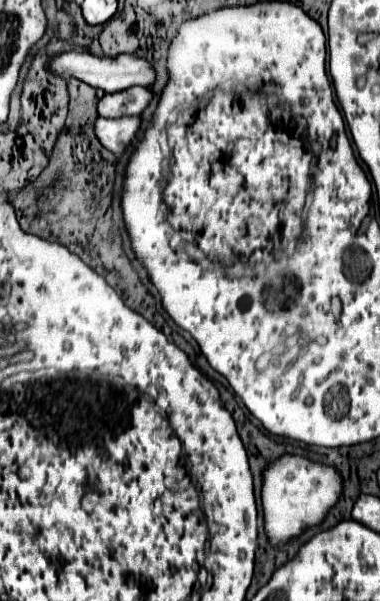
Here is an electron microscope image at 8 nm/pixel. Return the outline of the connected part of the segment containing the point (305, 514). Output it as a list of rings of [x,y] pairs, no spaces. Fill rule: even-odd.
[[[285,455],[279,461],[271,463],[263,477],[265,481],[261,501],[265,511],[265,531],[273,547],[279,547],[291,537],[301,535],[303,529],[321,523],[321,519],[341,495],[341,477],[335,467],[325,467],[321,463],[313,463],[295,455]]]

